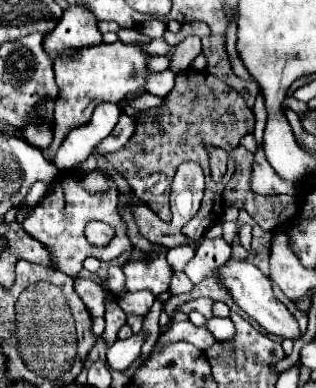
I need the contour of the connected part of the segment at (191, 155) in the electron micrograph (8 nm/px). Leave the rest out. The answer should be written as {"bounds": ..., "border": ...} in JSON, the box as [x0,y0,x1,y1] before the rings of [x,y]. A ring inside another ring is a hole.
{"bounds":[106,68,254,240],"border":[[[188,68],[176,74],[176,84],[162,106],[144,110],[138,116],[150,116],[150,122],[138,126],[136,118],[136,134],[128,140],[122,150],[106,154],[106,160],[114,166],[116,172],[124,174],[134,194],[144,200],[160,216],[162,222],[170,222],[170,214],[164,214],[164,206],[168,204],[170,184],[176,174],[176,168],[182,162],[198,162],[206,174],[208,192],[204,192],[204,200],[198,214],[182,226],[182,234],[200,240],[202,232],[220,220],[224,212],[220,194],[234,172],[234,162],[228,162],[226,176],[214,184],[210,178],[206,146],[224,150],[232,150],[234,146],[238,146],[240,138],[254,130],[254,112],[246,106],[244,98],[238,92],[230,90],[220,78],[208,74],[206,70],[198,72],[194,68]]]}

